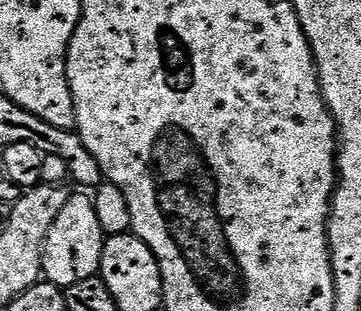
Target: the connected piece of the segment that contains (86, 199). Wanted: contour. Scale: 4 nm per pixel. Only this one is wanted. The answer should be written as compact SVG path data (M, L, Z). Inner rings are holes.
M76 193L69 194L66 206L62 209L62 213L58 213L58 217L54 220L54 225L50 225L50 233L46 233L46 245L44 246L44 256L42 257L42 265L44 266L42 275L47 282L53 283L55 287L61 289L69 287L70 285L78 285L78 281L86 281L90 276L97 274L100 270L100 262L102 261L102 249L104 248L104 240L106 237L102 233L102 225L98 225L98 213L94 213L92 195L88 193L80 194L84 195L76 195Z

